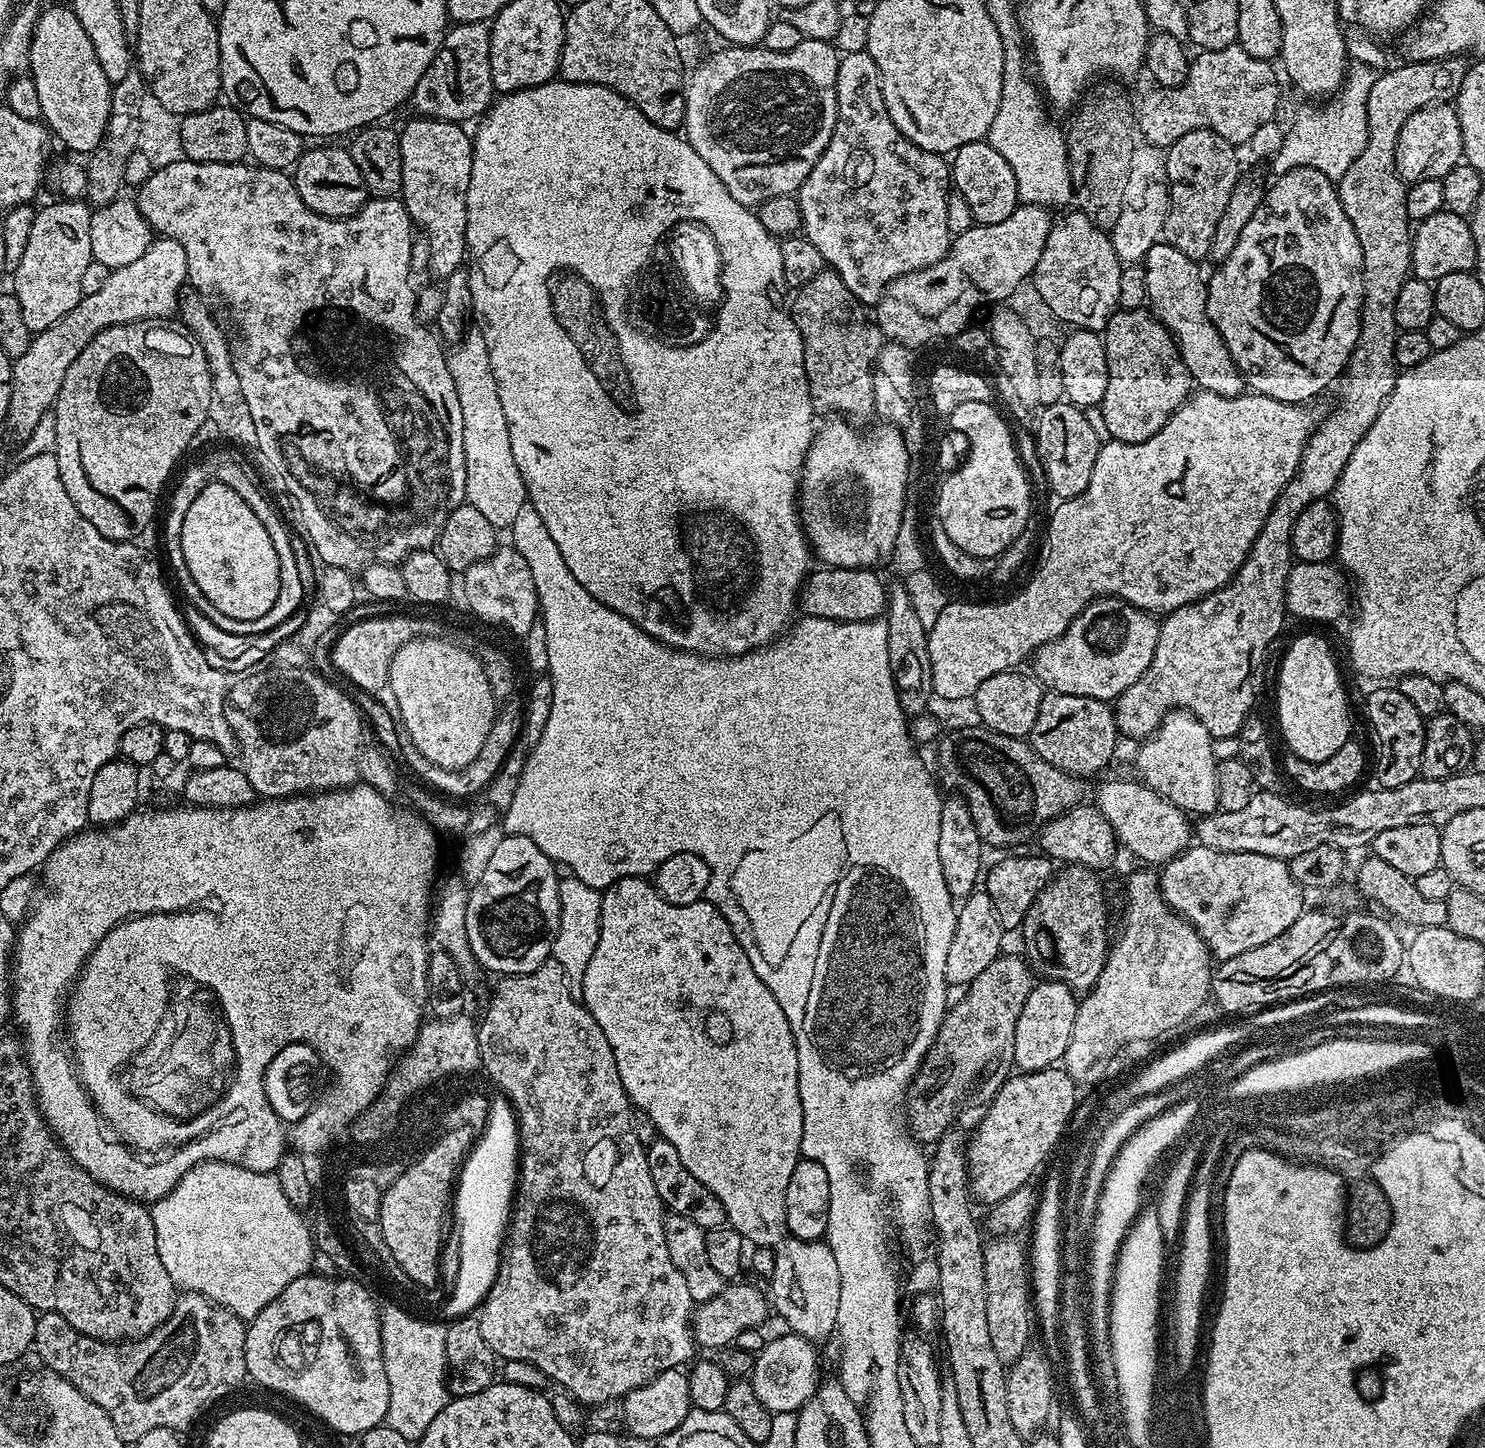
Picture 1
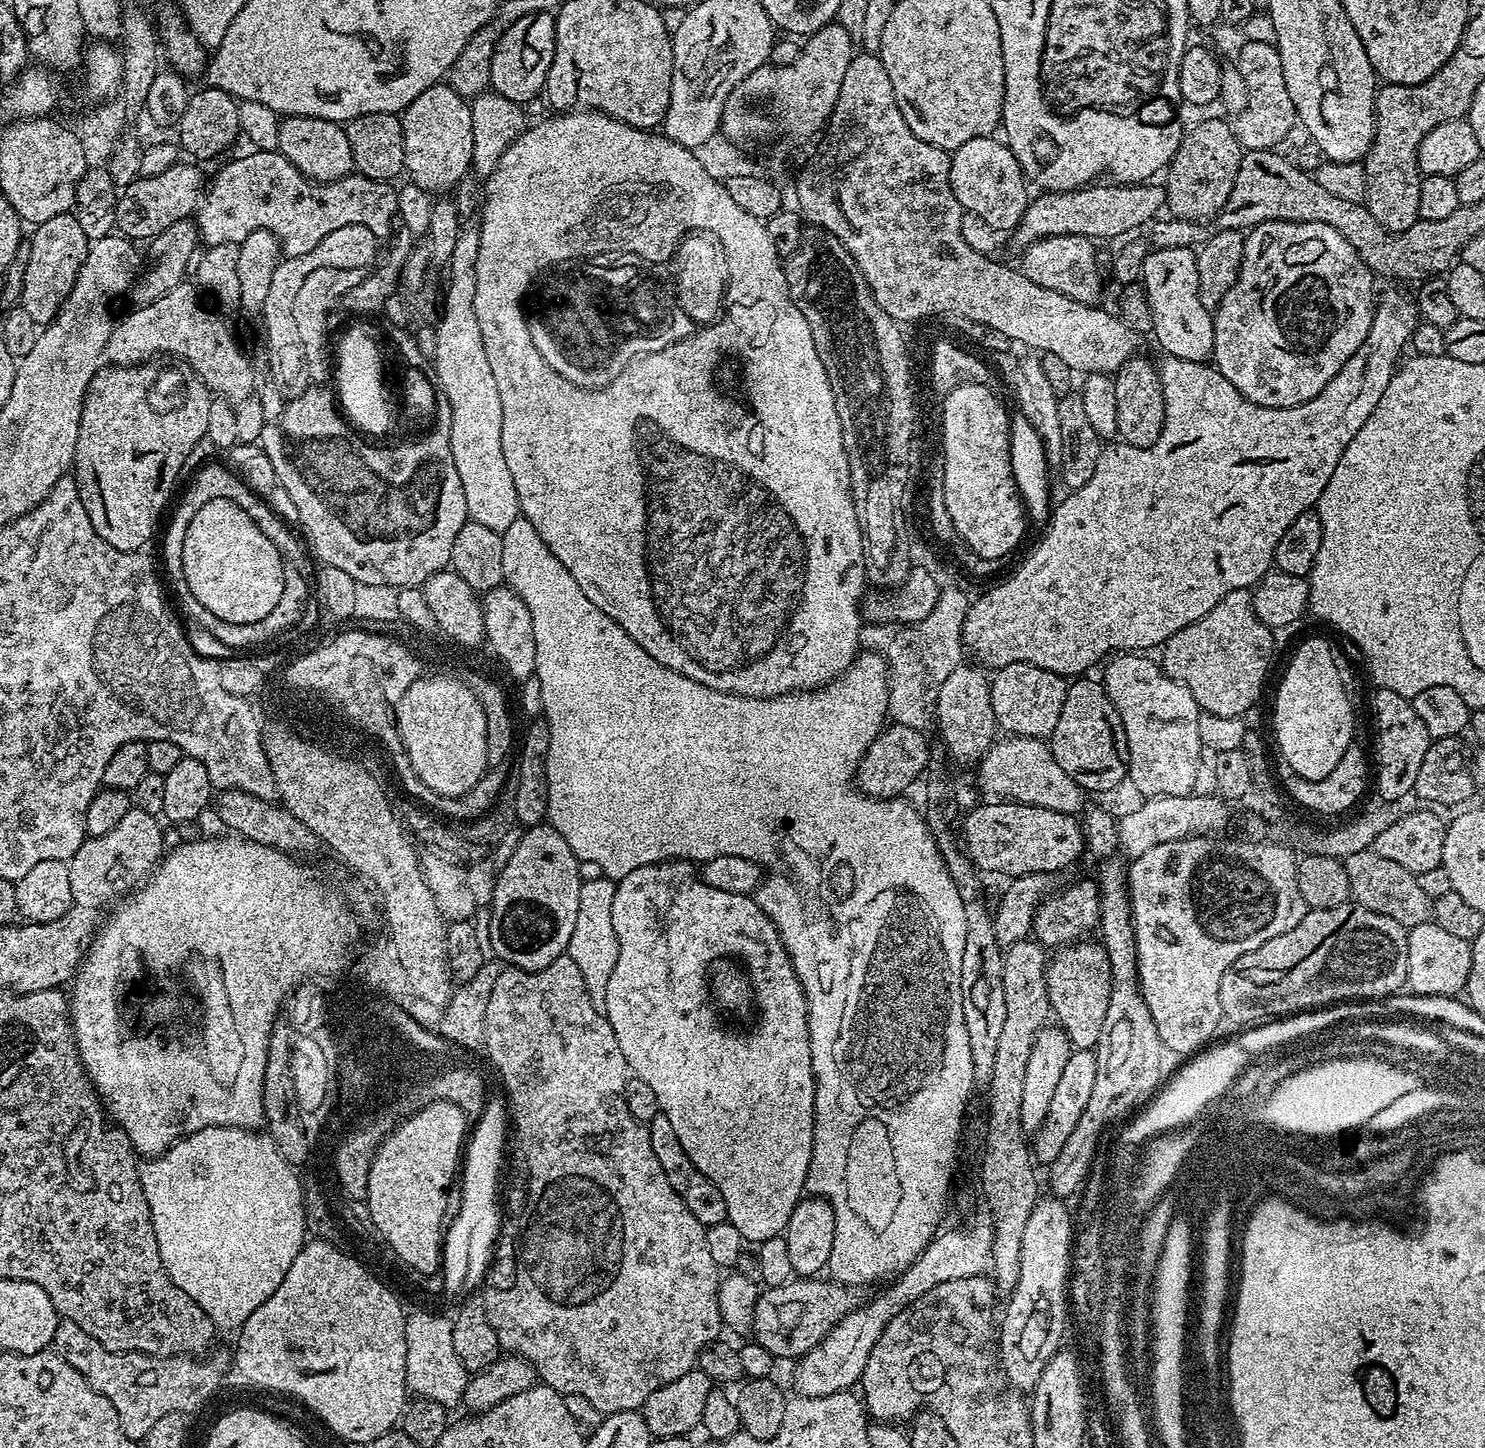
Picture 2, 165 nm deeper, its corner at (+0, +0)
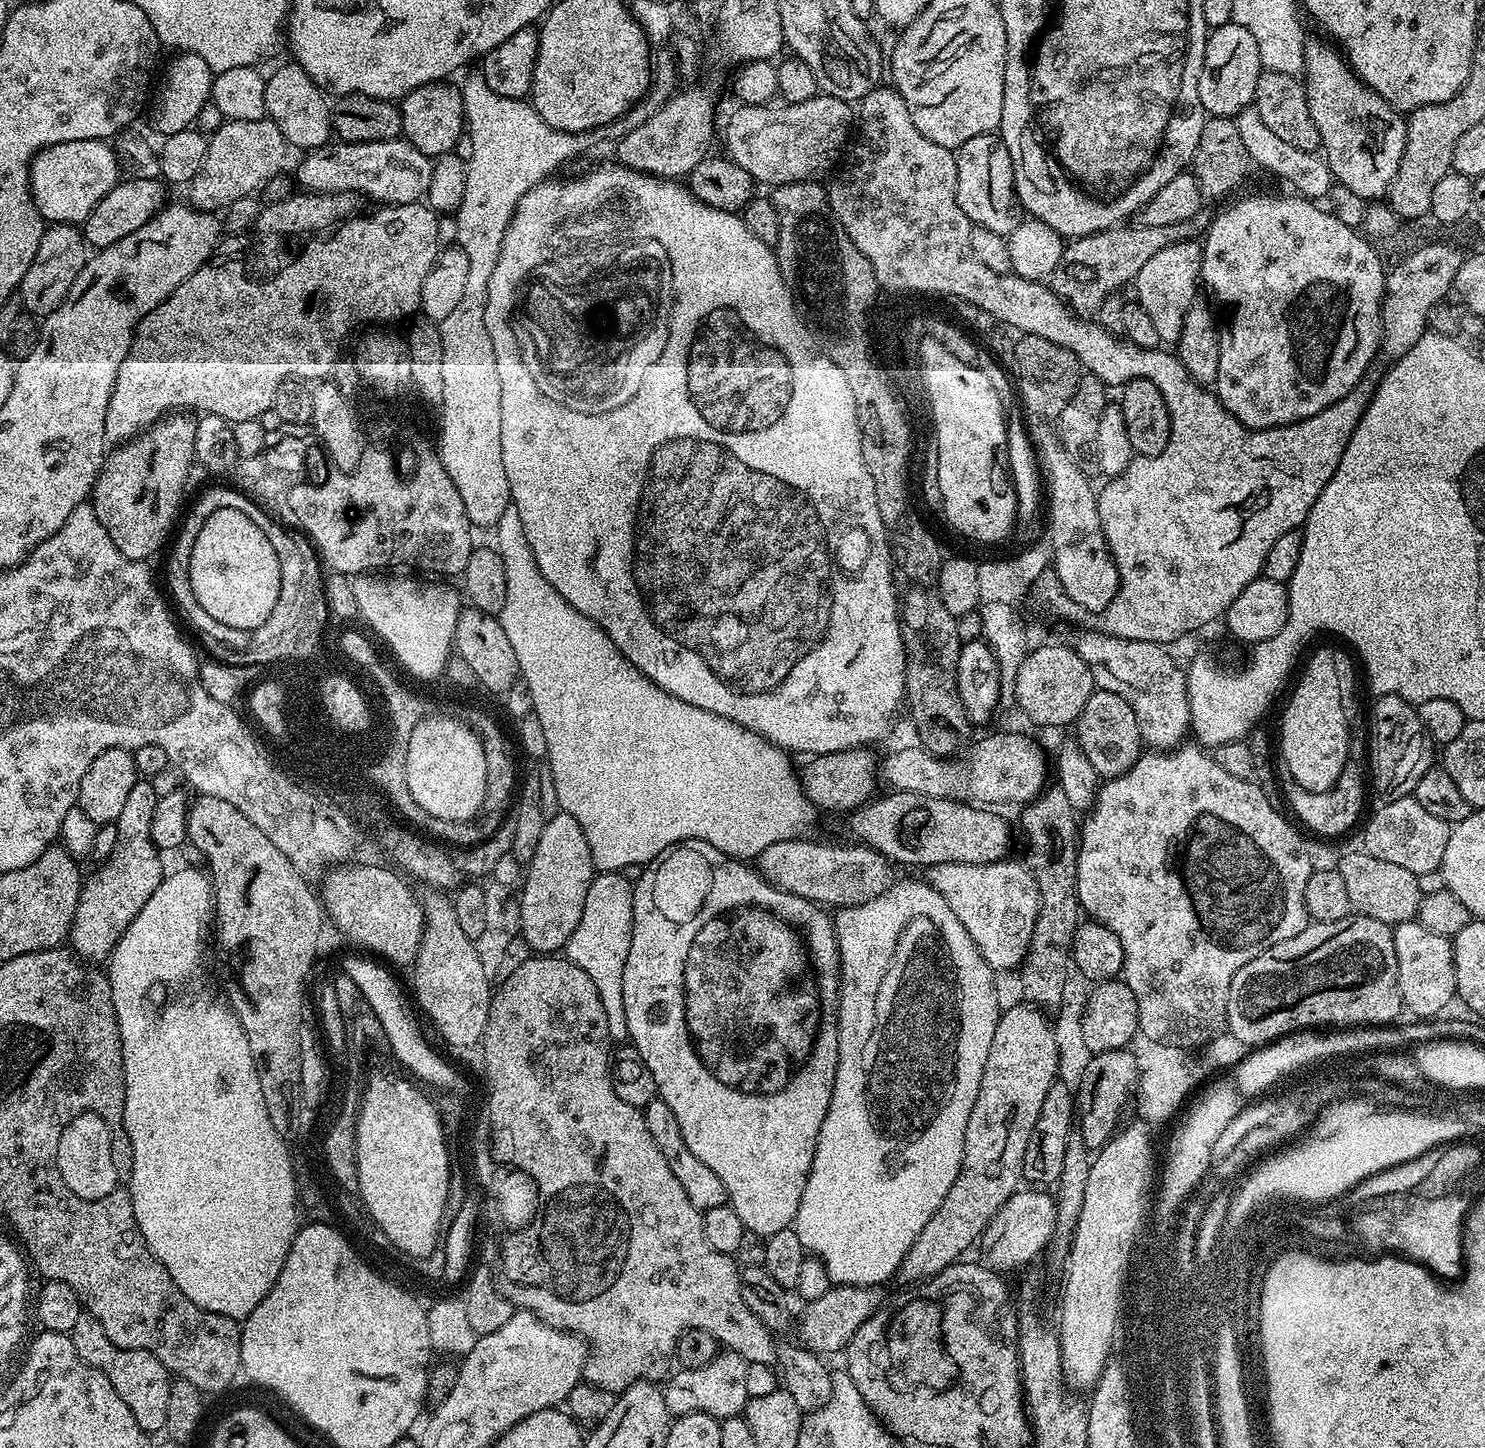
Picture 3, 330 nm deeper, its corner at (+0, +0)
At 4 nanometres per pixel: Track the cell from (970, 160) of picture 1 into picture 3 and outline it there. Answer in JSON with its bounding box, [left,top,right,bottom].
[956,132,1022,236]

